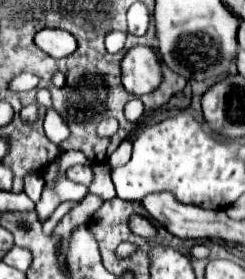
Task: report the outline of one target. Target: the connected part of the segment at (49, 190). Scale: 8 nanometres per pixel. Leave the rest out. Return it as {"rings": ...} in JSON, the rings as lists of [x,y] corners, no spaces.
{"rings":[[[55,160],[53,164],[49,164],[49,168],[45,168],[43,178],[45,178],[43,196],[41,196],[41,200],[37,202],[37,206],[35,206],[37,216],[39,216],[43,222],[53,214],[53,210],[55,210],[61,202],[67,202],[67,200],[77,200],[77,202],[79,202],[79,200],[83,200],[83,196],[87,194],[87,186],[67,180],[65,174],[57,178],[57,160]]]}

